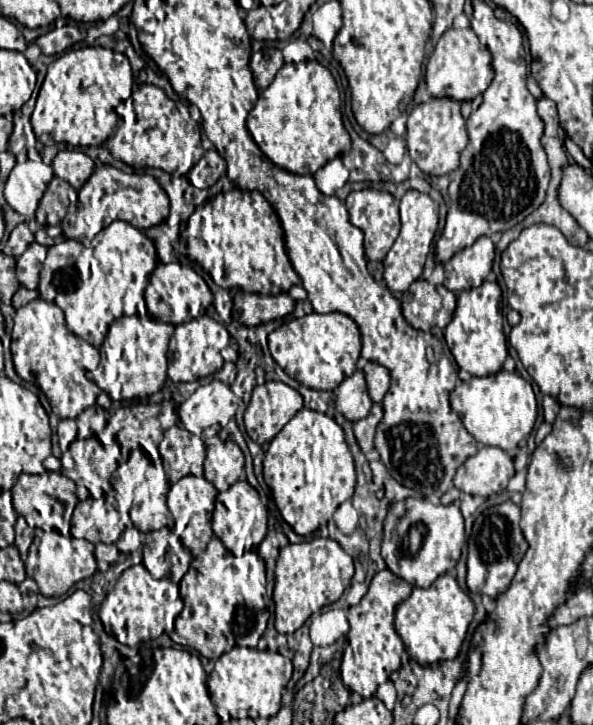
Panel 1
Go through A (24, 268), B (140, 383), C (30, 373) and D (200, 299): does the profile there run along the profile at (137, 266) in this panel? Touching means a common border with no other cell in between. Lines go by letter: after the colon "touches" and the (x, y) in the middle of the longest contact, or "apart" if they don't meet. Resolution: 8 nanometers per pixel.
A: touches (42, 267)
B: touches (118, 318)
C: touches (66, 324)
D: touches (145, 288)

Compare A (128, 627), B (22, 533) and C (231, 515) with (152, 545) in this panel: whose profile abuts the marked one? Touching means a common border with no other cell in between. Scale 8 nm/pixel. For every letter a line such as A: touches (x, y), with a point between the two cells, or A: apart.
A: touches (151, 573)
B: apart
C: apart

